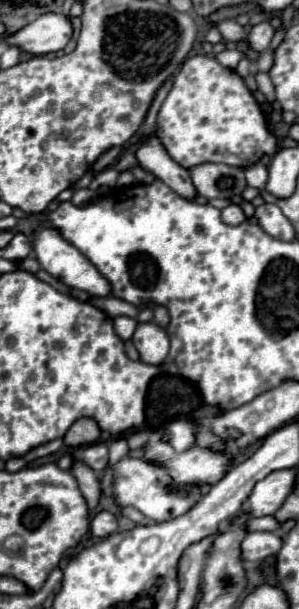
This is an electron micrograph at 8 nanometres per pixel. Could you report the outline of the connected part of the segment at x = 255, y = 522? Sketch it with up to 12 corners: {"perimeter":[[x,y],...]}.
{"perimeter":[[273,515],[250,518],[247,532],[275,531],[280,524]]}

